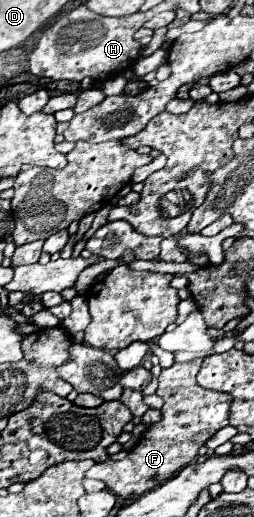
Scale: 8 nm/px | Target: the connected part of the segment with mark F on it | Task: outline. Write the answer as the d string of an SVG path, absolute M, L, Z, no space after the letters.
M196 358L192 362L174 364L160 374L160 386L158 396L164 400L164 406L160 408L162 418L160 422L148 426L146 434L138 438L134 448L128 452L126 458L114 462L100 462L94 468L86 472L86 478L102 480L110 492L126 498L136 500L144 492L156 488L158 484L164 484L170 480L178 470L188 466L192 460L196 460L198 450L202 444L206 444L222 426L228 424L228 412L232 398L224 392L206 390L196 384L196 374L200 370L202 360Z

